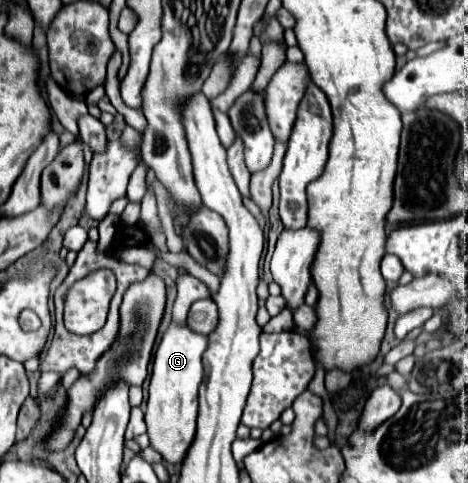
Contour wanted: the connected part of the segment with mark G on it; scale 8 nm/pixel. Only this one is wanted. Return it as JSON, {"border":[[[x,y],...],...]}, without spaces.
{"border":[[[186,324],[170,328],[164,332],[162,342],[154,356],[154,370],[150,380],[150,396],[146,408],[146,426],[150,446],[160,452],[162,460],[168,464],[184,462],[184,450],[196,434],[196,414],[198,414],[198,388],[204,376],[202,354],[208,346],[208,336],[192,332]]]}

